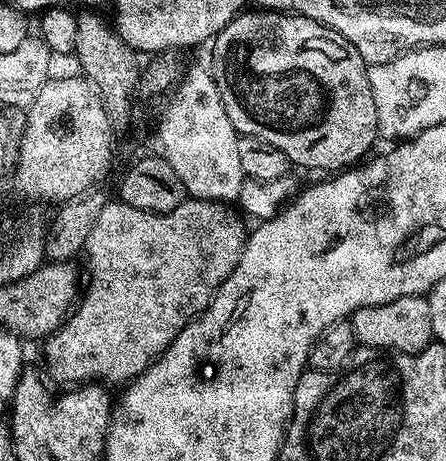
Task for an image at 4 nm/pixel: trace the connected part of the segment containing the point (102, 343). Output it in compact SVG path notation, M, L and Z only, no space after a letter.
M111 199L104 207L104 211L100 211L96 223L92 223L92 232L88 234L88 243L84 243L82 248L84 258L86 257L84 288L81 290L72 312L62 322L62 325L45 338L44 344L46 346L43 347L42 353L46 356L46 365L50 368L51 375L58 381L80 381L76 383L102 383L98 381L107 381L110 385L121 385L122 387L139 377L153 361L157 361L165 353L167 345L174 342L176 335L180 335L184 326L207 309L210 300L213 299L218 288L224 283L224 279L228 279L228 275L232 275L236 263L240 263L240 255L242 248L246 245L248 229L247 226L242 226L243 218L241 216L238 218L226 209L229 208L217 202L187 199L180 203L180 207L176 207L167 213L145 213L120 199Z

